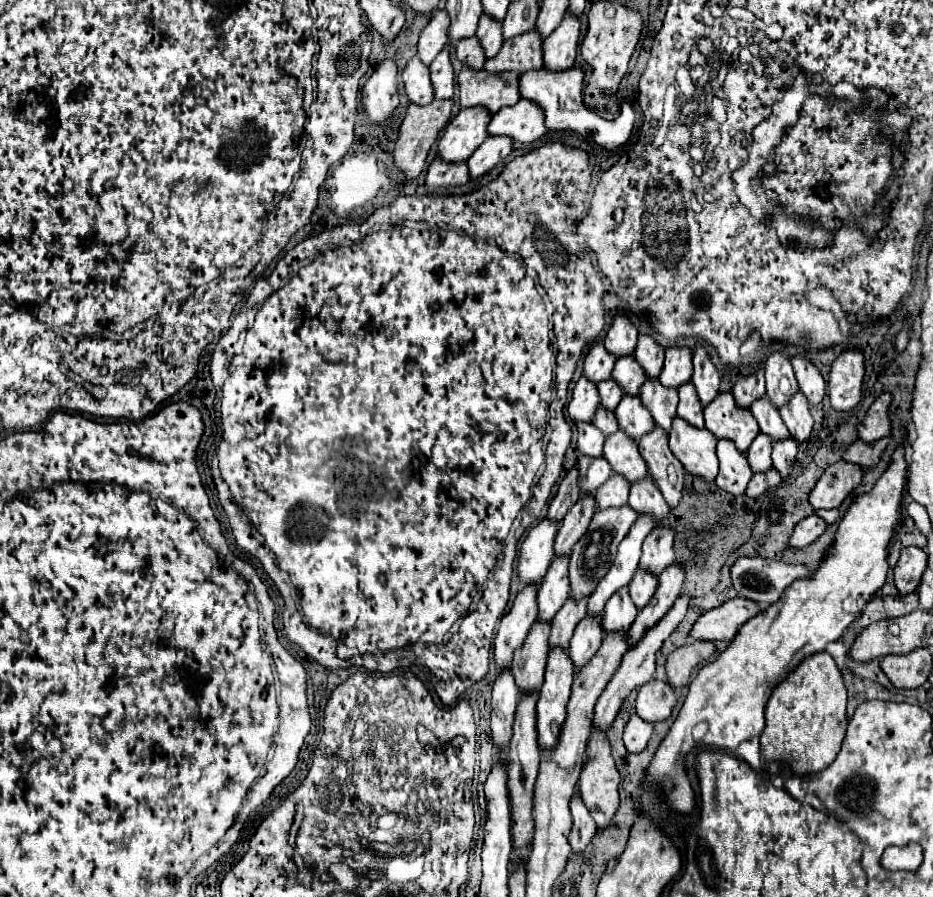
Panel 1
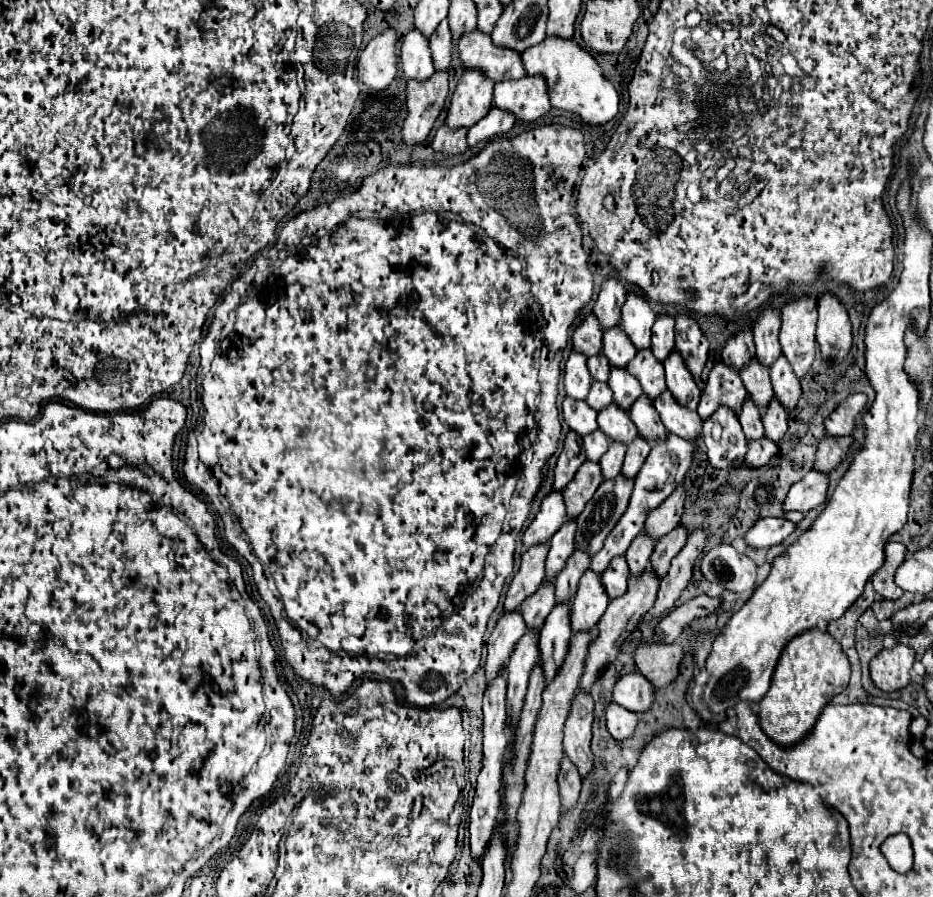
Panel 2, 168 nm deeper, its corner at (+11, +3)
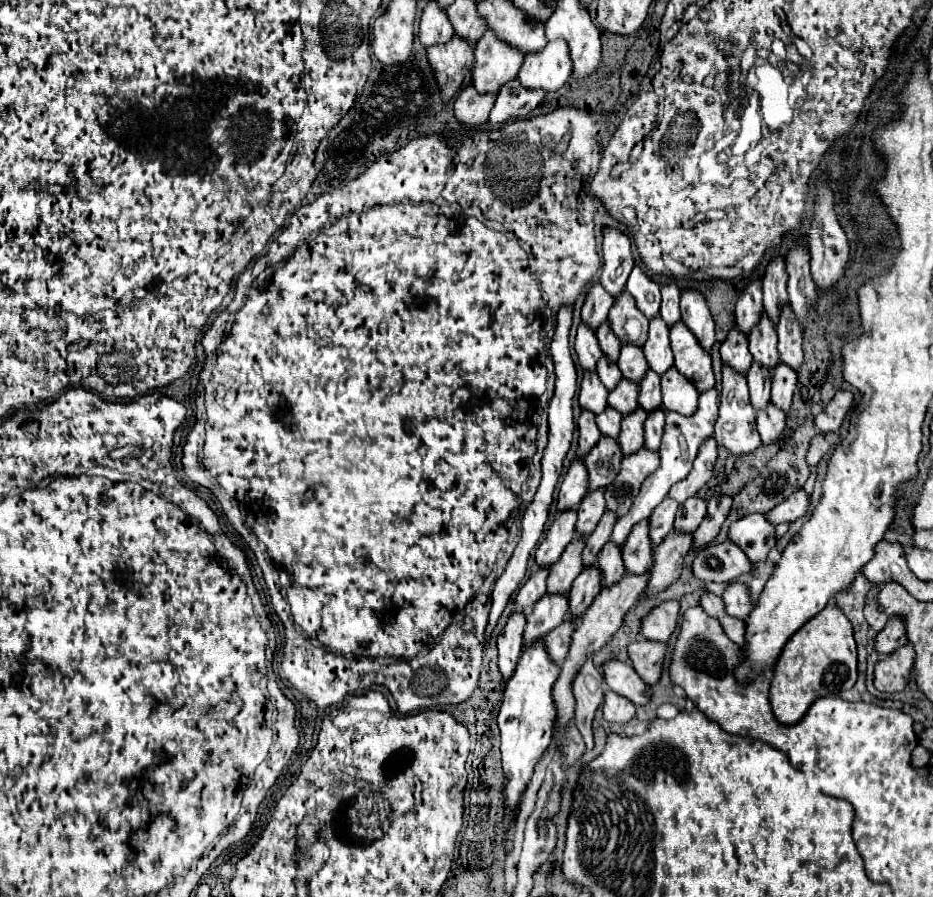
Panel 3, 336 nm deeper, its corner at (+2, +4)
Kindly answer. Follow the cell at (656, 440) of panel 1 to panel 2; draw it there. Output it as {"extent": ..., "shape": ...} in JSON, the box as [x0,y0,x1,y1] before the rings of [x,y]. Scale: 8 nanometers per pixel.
{"extent":[628,395,666,443],"shape":[[[642,395],[642,399],[638,399],[634,407],[630,407],[628,415],[632,423],[638,427],[638,435],[642,439],[646,439],[648,443],[666,441],[666,429],[662,427],[658,419],[658,411],[654,411],[654,405],[646,399],[646,395]]]}

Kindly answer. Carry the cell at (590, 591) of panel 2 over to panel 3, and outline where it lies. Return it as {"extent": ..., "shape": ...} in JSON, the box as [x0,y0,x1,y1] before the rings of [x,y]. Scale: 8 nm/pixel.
{"extent":[597,542,625,586],"shape":[[[607,542],[599,552],[597,566],[603,570],[603,586],[609,586],[611,582],[619,582],[619,578],[625,574],[621,546]]]}

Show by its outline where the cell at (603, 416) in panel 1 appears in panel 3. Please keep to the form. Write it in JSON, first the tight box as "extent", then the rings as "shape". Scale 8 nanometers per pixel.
{"extent":[597,354,623,390],"shape":[[[605,354],[597,362],[597,374],[599,374],[601,382],[607,386],[607,390],[613,390],[619,384],[621,376],[623,376],[621,370],[619,370],[619,366],[617,366],[617,362],[609,360]]]}

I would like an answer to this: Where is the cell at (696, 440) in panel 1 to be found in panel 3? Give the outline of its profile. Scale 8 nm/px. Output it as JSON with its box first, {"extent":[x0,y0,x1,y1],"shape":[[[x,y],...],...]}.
{"extent":[661,366,697,414],"shape":[[[671,366],[661,376],[661,392],[665,410],[675,410],[679,414],[693,414],[697,406],[697,388],[691,384],[675,366]]]}

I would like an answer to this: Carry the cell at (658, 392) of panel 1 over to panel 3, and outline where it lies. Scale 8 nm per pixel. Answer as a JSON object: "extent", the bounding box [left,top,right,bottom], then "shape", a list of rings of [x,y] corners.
{"extent":[643,314,673,374],"shape":[[[661,314],[651,318],[649,324],[649,338],[643,346],[645,358],[649,362],[649,368],[653,368],[657,374],[663,374],[673,364],[673,352],[669,346],[669,326],[661,318]]]}

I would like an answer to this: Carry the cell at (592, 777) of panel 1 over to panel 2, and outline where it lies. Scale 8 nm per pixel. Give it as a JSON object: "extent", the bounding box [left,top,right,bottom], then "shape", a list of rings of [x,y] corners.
{"extent":[564,693,594,779],"shape":[[[578,693],[572,701],[570,717],[564,725],[564,753],[578,767],[582,779],[586,779],[594,769],[594,753],[590,749],[592,741],[592,715],[594,701],[590,695]]]}

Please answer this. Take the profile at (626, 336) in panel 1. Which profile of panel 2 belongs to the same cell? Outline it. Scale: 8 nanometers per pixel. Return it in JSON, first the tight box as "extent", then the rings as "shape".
{"extent":[594,279,626,331],"shape":[[[608,279],[596,299],[594,315],[600,321],[602,331],[618,327],[622,319],[622,305],[626,303],[626,287],[618,279]]]}

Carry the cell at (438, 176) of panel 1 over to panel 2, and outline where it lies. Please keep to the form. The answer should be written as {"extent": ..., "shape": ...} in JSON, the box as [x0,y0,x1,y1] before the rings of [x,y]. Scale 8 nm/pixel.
{"extent":[432,127,468,157],"shape":[[[440,127],[432,139],[432,149],[436,153],[442,153],[446,157],[454,157],[454,155],[462,155],[468,147],[466,147],[466,131],[458,129],[458,131],[450,131],[448,127]]]}

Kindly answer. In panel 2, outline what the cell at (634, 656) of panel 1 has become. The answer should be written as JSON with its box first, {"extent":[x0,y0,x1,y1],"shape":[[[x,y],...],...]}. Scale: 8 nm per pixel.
{"extent":[644,531,706,621],"shape":[[[694,531],[694,535],[688,535],[686,547],[674,557],[674,563],[666,575],[666,579],[660,581],[658,597],[654,607],[644,615],[644,621],[660,619],[668,611],[674,609],[674,603],[678,601],[680,593],[690,585],[692,581],[692,569],[696,557],[704,551],[706,545],[706,533],[704,531]]]}

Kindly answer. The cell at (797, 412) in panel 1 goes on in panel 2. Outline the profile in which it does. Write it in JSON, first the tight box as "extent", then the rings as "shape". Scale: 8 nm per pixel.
{"extent":[770,355,802,415],"shape":[[[780,355],[774,367],[770,367],[770,377],[772,377],[772,387],[774,387],[774,397],[786,409],[786,413],[792,415],[796,411],[796,403],[802,395],[802,389],[800,389],[800,379],[794,375],[784,355]]]}

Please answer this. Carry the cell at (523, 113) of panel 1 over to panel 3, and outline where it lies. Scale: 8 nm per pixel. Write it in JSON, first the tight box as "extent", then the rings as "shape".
{"extent":[519,40,571,92],"shape":[[[551,40],[543,50],[529,52],[519,70],[523,86],[557,92],[571,76],[571,56],[565,40]]]}

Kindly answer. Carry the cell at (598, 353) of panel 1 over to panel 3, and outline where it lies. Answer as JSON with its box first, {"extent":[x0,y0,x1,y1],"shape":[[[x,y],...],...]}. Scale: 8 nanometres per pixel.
{"extent":[581,282,615,328],"shape":[[[597,282],[593,284],[587,294],[585,294],[585,302],[581,308],[581,318],[583,322],[587,322],[593,328],[599,328],[599,324],[603,324],[603,320],[607,320],[609,308],[613,306],[615,298]]]}

